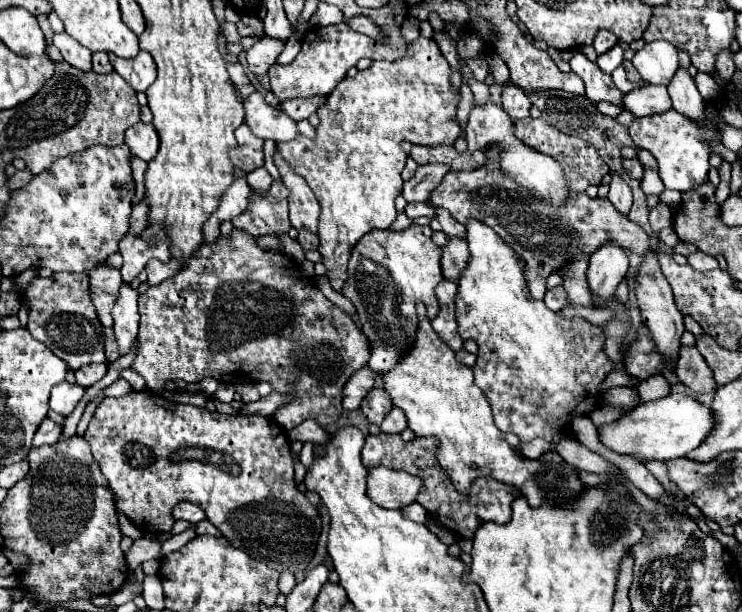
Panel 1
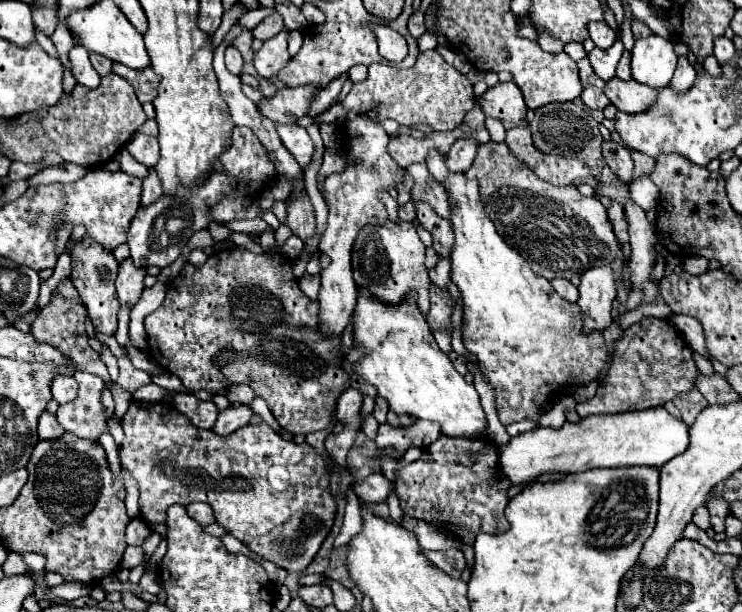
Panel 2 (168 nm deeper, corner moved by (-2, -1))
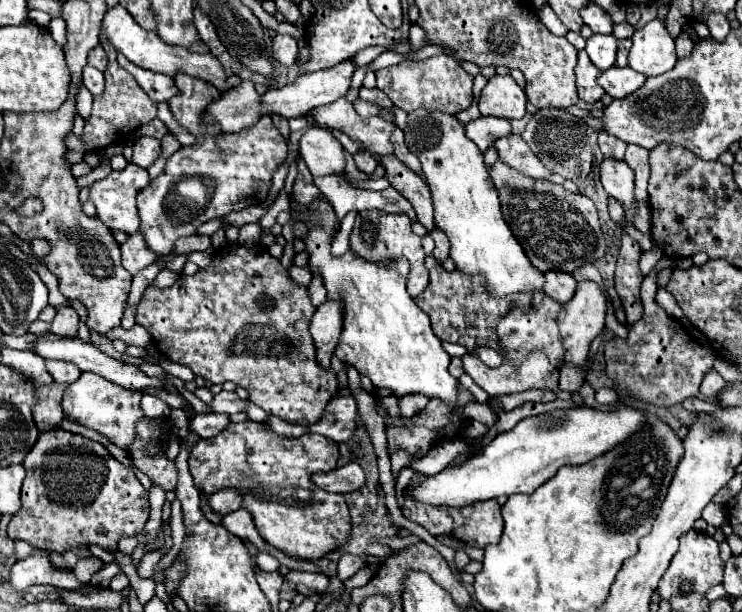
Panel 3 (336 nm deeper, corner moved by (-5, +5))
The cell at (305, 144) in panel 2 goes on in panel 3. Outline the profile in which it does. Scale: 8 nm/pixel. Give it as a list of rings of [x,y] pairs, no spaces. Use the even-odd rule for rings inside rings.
[[[310,127],[298,143],[300,157],[306,161],[310,173],[314,177],[318,175],[330,175],[344,169],[344,153],[340,141],[336,141],[326,129]]]

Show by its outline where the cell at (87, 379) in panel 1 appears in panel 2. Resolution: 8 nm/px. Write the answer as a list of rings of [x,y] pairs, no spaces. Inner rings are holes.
[[[77,371],[75,379],[79,383],[79,393],[71,403],[63,403],[57,409],[57,421],[69,433],[85,439],[97,441],[101,433],[107,431],[107,421],[115,415],[107,415],[101,403],[103,379],[85,371]]]

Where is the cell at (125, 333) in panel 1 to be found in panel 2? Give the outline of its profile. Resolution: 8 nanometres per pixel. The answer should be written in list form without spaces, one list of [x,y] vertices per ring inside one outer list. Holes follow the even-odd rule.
[[[127,257],[123,263],[119,263],[119,275],[117,275],[117,281],[115,281],[115,287],[117,287],[117,295],[119,295],[119,301],[121,305],[127,305],[127,303],[137,303],[139,297],[141,297],[141,291],[143,291],[143,279],[147,275],[147,269],[141,269],[141,267],[135,267],[131,263],[131,257]]]

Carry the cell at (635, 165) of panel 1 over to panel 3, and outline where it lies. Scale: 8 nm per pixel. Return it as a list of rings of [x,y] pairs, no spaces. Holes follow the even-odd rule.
[[[606,131],[598,133],[598,145],[604,157],[614,157],[614,159],[624,159],[626,153],[626,143],[618,141],[616,137],[610,137]]]

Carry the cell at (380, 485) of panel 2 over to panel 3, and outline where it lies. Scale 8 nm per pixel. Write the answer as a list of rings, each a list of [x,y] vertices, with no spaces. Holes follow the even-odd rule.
[[[348,463],[334,471],[318,473],[314,483],[330,493],[350,493],[356,489],[362,489],[366,483],[366,477],[358,463]]]

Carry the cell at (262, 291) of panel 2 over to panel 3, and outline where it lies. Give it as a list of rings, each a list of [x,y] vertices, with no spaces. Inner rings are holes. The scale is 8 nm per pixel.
[[[232,245],[228,253],[216,255],[216,261],[196,275],[180,275],[168,289],[148,287],[136,309],[136,323],[150,331],[156,349],[164,357],[190,367],[194,375],[204,377],[208,385],[234,381],[238,387],[244,387],[252,403],[266,413],[278,415],[288,423],[310,427],[322,419],[328,401],[340,389],[336,373],[320,367],[316,361],[316,347],[308,331],[314,311],[308,287],[292,281],[280,259],[272,257],[264,247],[246,249]]]

